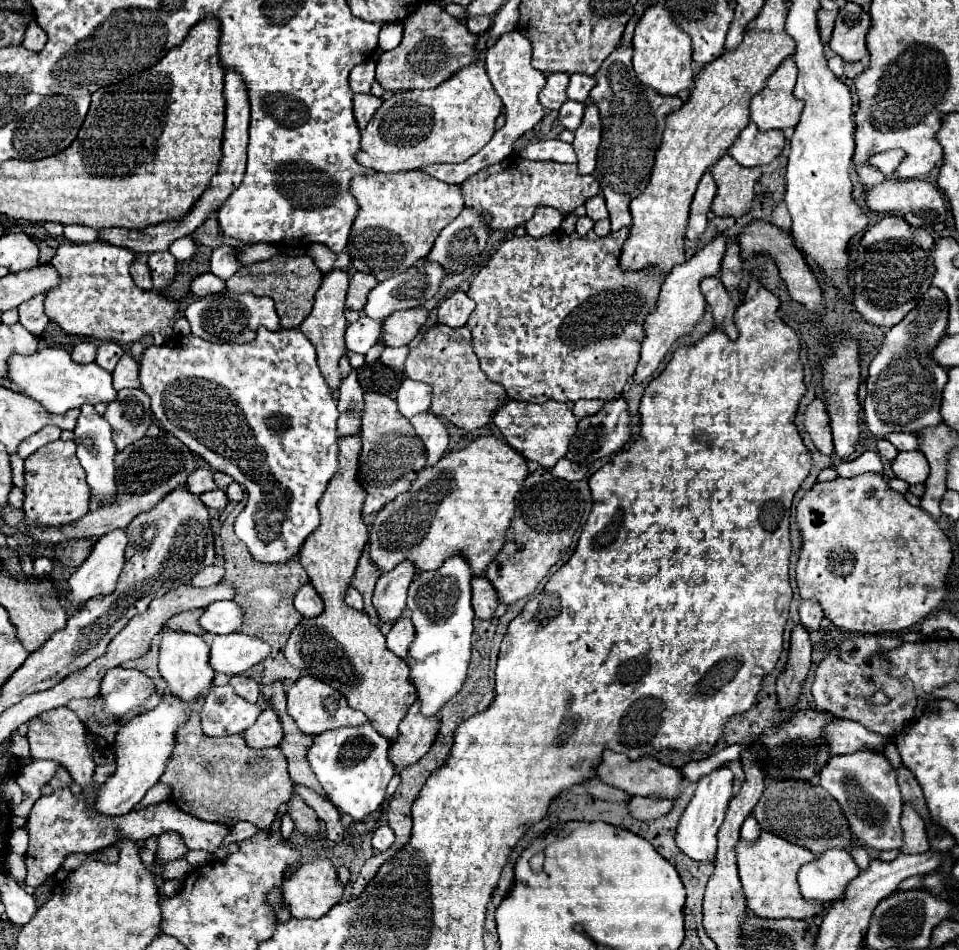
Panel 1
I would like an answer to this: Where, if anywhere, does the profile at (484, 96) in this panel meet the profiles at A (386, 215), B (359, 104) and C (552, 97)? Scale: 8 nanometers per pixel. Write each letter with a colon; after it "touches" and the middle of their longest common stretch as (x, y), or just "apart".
A: touches (397, 171)
B: touches (373, 115)
C: apart

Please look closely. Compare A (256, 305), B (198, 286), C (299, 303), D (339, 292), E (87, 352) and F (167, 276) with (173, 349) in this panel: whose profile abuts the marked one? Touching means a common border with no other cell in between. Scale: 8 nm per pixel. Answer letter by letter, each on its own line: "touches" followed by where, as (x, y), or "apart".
A: touches (236, 343)
B: apart
C: touches (290, 328)
D: touches (316, 359)
E: apart
F: apart

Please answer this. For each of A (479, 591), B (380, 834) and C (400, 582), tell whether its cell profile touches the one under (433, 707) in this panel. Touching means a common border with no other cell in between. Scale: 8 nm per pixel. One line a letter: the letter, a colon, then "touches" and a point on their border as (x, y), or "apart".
A: touches (471, 598)
B: apart
C: touches (407, 592)

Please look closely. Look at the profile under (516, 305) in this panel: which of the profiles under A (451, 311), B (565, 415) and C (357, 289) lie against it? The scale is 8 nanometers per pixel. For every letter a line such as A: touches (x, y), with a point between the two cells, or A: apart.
A: touches (474, 306)
B: touches (540, 403)
C: apart

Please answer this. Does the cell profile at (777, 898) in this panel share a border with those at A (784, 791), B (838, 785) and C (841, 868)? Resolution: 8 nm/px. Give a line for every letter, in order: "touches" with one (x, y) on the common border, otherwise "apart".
A: touches (789, 841)
B: apart
C: touches (799, 886)

